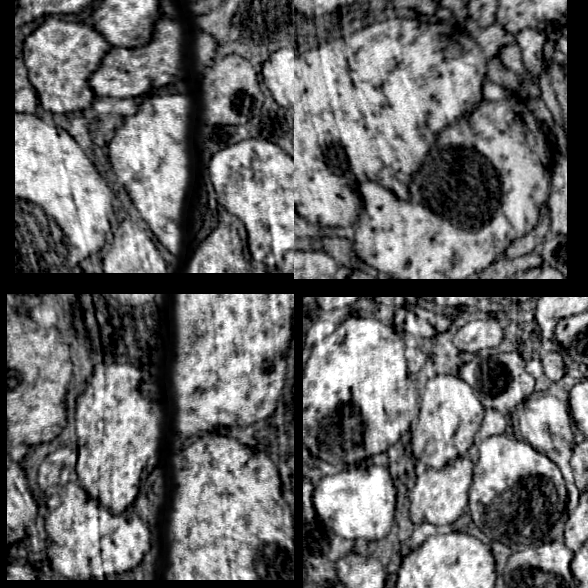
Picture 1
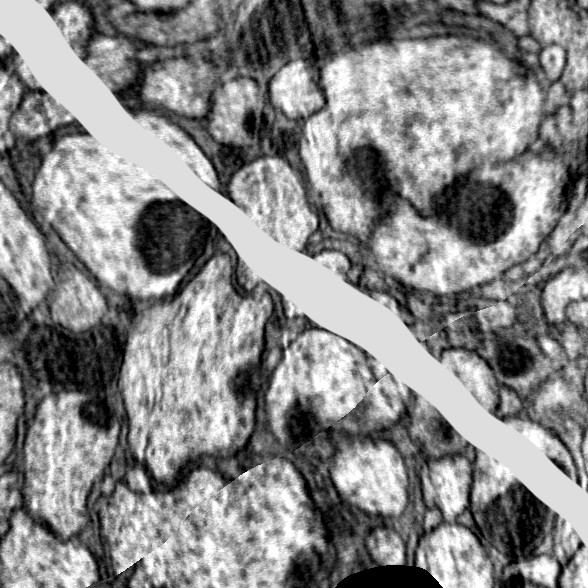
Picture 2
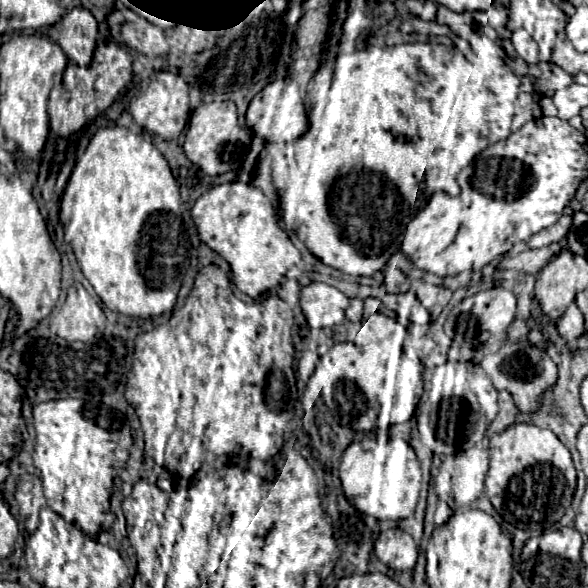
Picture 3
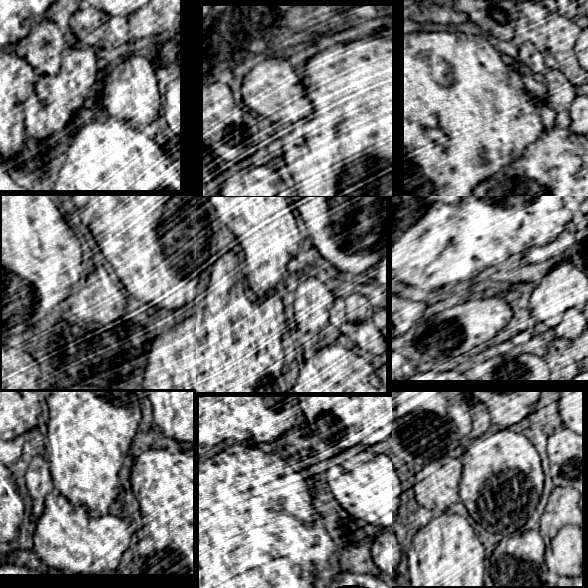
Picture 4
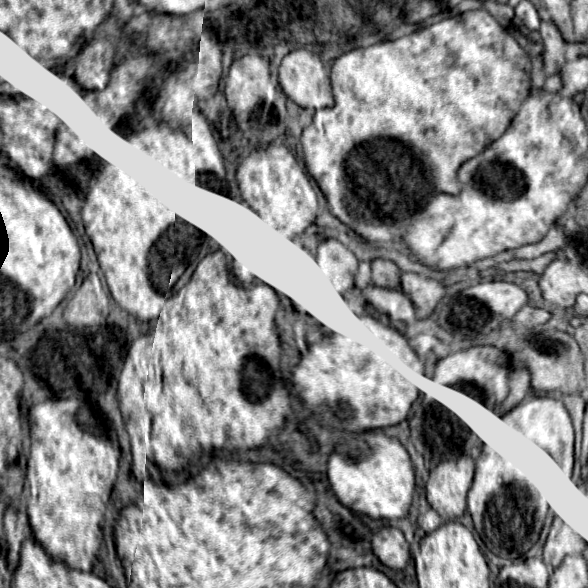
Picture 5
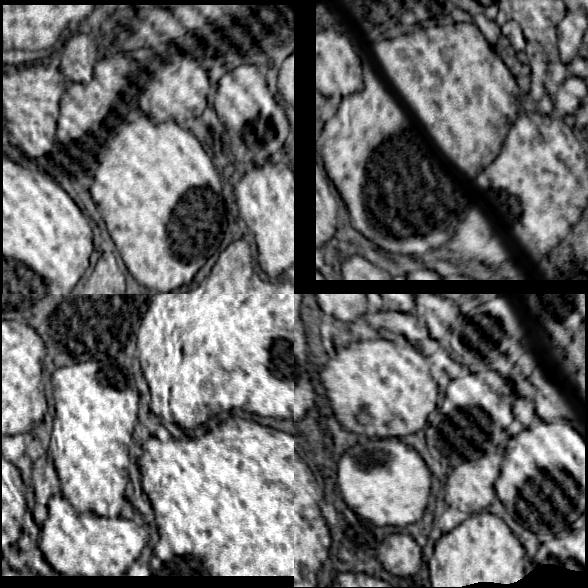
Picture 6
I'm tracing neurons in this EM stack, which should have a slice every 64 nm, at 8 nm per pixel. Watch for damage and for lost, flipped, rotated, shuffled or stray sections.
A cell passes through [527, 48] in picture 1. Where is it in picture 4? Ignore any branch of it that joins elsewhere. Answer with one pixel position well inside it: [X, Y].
[562, 93]

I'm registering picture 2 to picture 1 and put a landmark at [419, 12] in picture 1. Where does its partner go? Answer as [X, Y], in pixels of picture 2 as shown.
[500, 44]

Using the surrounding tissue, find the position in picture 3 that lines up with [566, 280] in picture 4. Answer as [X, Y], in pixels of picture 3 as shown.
[567, 270]

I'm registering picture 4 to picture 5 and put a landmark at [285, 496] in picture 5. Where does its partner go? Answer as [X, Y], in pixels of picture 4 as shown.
[288, 483]

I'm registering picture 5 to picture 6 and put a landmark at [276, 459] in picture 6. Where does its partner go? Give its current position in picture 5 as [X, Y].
[259, 497]

